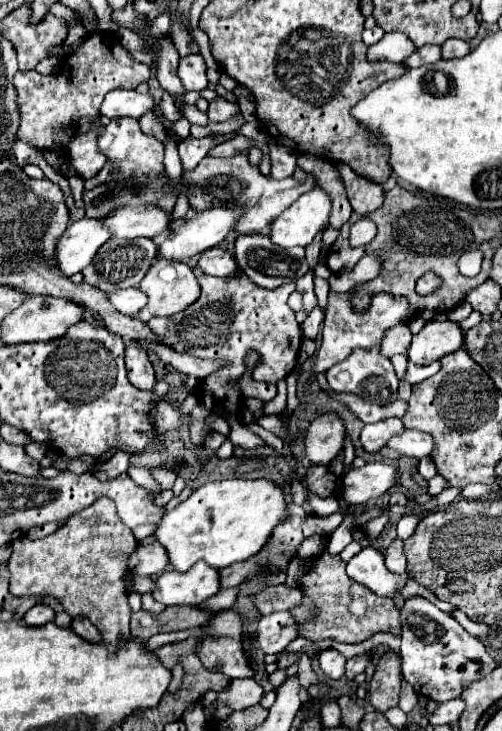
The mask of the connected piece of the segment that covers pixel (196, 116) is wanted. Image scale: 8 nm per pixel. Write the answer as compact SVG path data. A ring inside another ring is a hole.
M186 104L184 114L188 116L188 122L192 122L192 124L200 124L200 126L206 126L208 124L208 116L204 112L200 112L196 106L188 106Z

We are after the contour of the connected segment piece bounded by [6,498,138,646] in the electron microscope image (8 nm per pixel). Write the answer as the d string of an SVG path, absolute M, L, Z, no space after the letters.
M100 498L90 508L84 508L82 512L76 512L72 518L68 518L54 534L40 538L40 540L28 540L18 538L12 542L12 556L8 560L8 572L10 572L10 592L14 596L52 596L62 606L64 612L72 618L88 616L92 624L102 634L104 642L110 646L116 644L118 636L130 634L130 604L128 604L128 558L132 550L136 548L136 538L128 526L124 526L116 514L114 502L110 498Z

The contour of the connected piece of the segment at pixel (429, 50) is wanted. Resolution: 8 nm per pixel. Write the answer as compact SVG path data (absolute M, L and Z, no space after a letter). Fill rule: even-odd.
M422 46L422 48L416 48L416 52L404 64L412 66L412 68L418 68L418 66L436 64L438 60L442 60L440 46Z

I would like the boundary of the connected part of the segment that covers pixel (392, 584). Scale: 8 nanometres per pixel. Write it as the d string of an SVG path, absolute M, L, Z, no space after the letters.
M372 546L362 548L356 556L350 558L348 574L356 582L368 586L378 596L392 598L396 590L400 590L406 584L406 574L392 574L390 570L386 570L384 556Z

